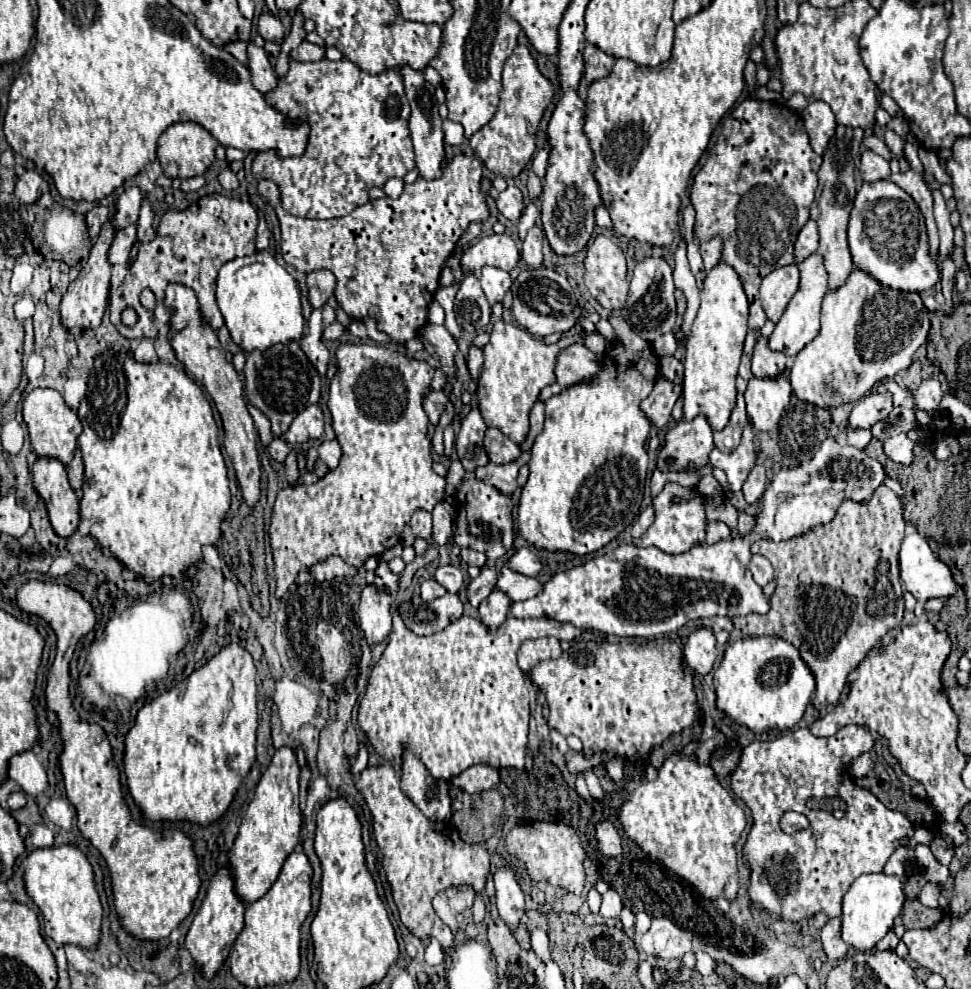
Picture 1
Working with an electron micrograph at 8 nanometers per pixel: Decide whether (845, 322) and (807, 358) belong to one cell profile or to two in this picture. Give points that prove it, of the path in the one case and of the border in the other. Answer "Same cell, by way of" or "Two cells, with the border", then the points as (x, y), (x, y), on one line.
Same cell, by way of (829, 344)

